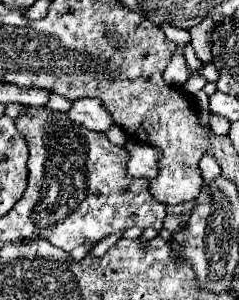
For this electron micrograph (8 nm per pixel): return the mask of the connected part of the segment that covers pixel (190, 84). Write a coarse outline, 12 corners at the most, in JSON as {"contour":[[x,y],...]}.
{"contour":[[190,76],[184,90],[196,95],[206,85],[201,76]]}

